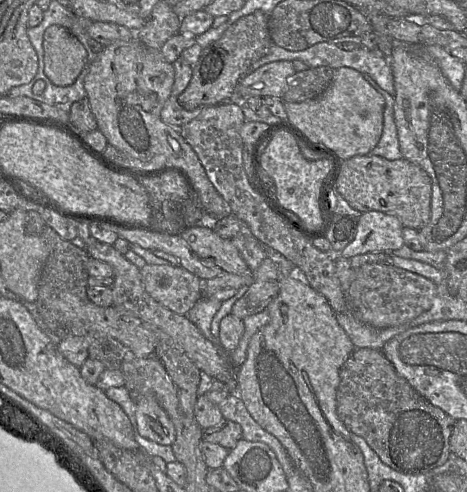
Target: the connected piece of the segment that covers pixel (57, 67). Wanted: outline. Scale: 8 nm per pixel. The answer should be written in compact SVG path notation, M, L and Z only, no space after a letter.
M52 25L43 35L43 61L48 79L56 86L66 87L89 67L89 54L67 28Z

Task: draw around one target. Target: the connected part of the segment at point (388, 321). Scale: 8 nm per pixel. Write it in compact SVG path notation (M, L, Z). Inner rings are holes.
M368 264L358 271L349 294L360 310L364 323L375 328L387 328L411 323L428 311L437 294L437 285L419 274L392 264Z

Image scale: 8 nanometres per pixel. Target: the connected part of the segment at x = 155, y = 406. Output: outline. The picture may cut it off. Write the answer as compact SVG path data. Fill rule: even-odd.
M144 397L136 402L135 417L141 436L162 445L172 446L176 438L175 427L155 398Z

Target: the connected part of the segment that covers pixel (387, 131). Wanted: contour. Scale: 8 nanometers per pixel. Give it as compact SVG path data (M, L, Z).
M362 73L367 82L374 87L385 100L383 131L381 138L371 155L380 156L388 160L399 160L403 158L400 142L398 138L397 126L394 119L394 97L385 91L380 85L368 74Z

